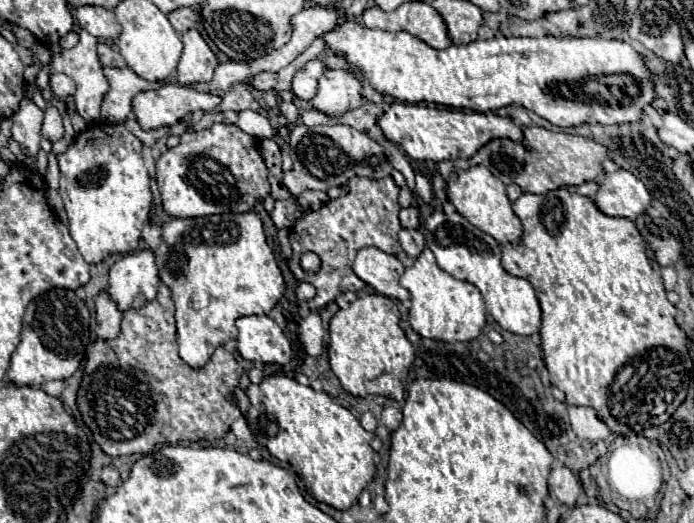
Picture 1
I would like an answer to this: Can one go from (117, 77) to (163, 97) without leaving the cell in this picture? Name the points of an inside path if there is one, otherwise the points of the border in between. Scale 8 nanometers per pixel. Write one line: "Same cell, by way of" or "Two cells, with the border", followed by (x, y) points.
Two cells, with the border (132, 116), (132, 100), (136, 97), (136, 94), (157, 90), (159, 87), (165, 86), (168, 81)

